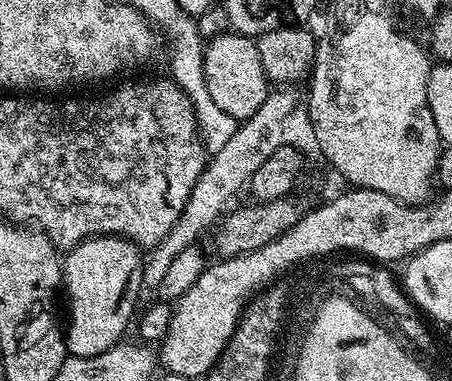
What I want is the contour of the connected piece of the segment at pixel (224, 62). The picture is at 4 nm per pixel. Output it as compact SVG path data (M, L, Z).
M226 33L215 35L203 47L205 53L205 80L211 101L232 119L244 121L252 117L269 96L271 84L259 61L256 42L248 35Z

